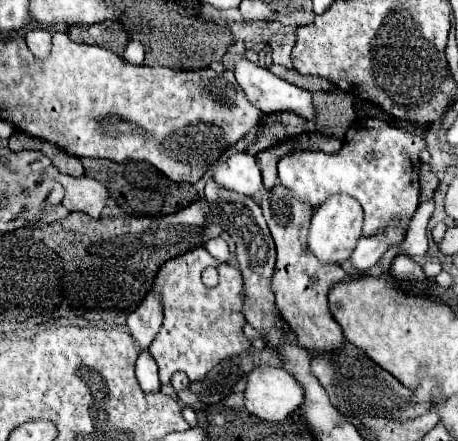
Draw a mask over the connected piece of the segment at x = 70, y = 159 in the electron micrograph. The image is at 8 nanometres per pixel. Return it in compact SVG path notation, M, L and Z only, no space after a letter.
M25 134L25 150L39 150L43 152L51 162L53 166L63 172L63 174L69 174L69 176L83 176L83 164L79 162L79 158L75 156L67 156L63 154L59 148L55 148L53 144L47 144L47 142L41 142L41 140L35 140L33 136L27 136Z

